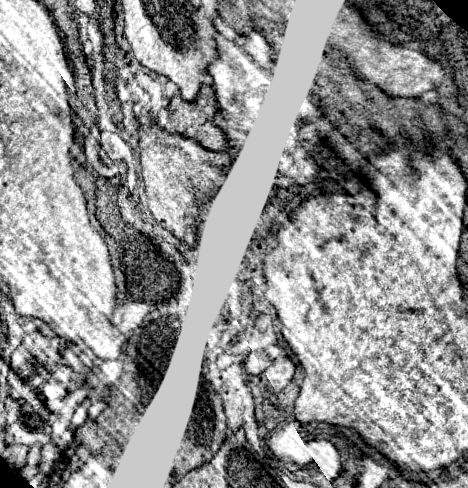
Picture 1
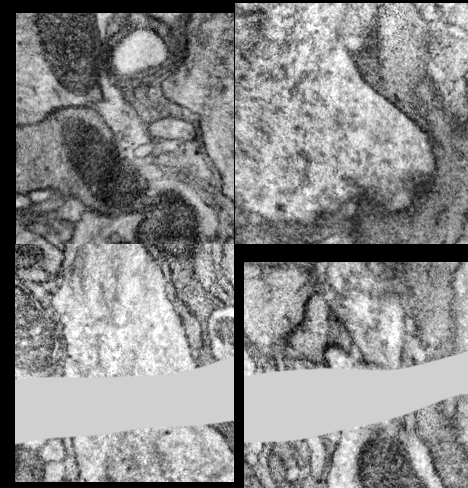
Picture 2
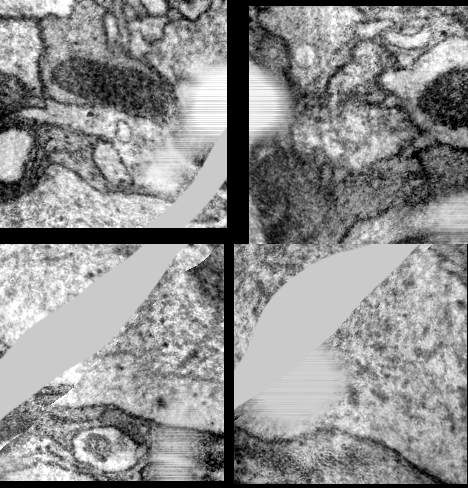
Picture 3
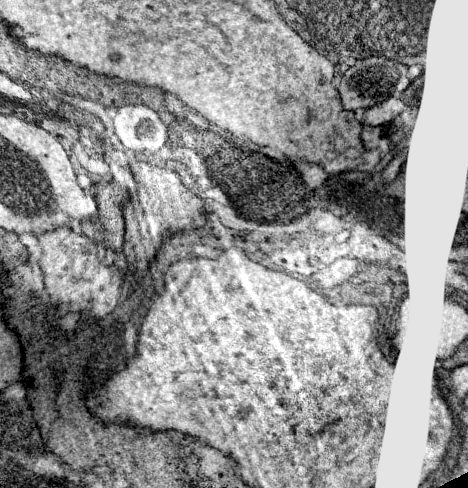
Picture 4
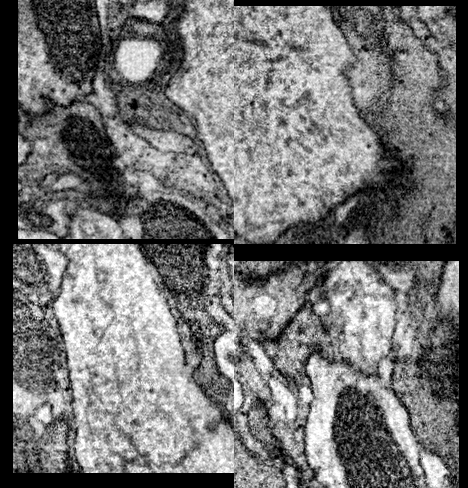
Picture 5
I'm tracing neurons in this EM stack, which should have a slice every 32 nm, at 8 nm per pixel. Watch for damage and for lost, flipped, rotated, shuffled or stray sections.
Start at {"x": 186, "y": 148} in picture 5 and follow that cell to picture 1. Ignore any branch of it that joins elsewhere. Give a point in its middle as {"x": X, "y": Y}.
{"x": 278, "y": 373}

